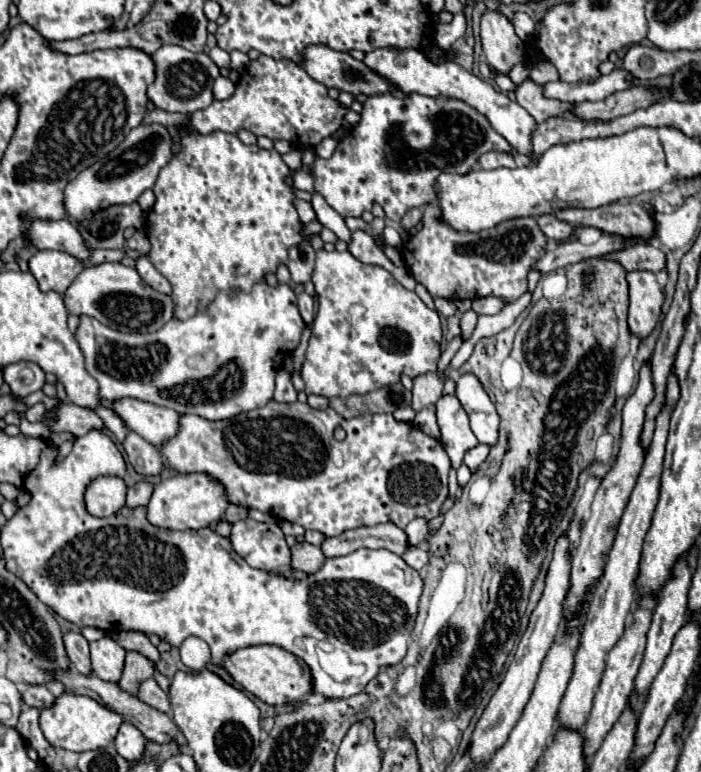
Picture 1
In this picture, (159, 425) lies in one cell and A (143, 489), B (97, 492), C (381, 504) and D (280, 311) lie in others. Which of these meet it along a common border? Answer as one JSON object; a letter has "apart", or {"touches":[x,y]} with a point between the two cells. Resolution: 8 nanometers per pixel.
{"A":"apart","B":"apart","C":{"touches":[174,434]},"D":{"touches":[149,402]}}

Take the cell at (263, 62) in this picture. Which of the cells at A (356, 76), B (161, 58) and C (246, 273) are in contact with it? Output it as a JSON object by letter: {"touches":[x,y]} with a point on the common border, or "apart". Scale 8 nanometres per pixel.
{"A":{"touches":[312,77]},"B":{"touches":[202,109]},"C":{"touches":[214,131]}}

